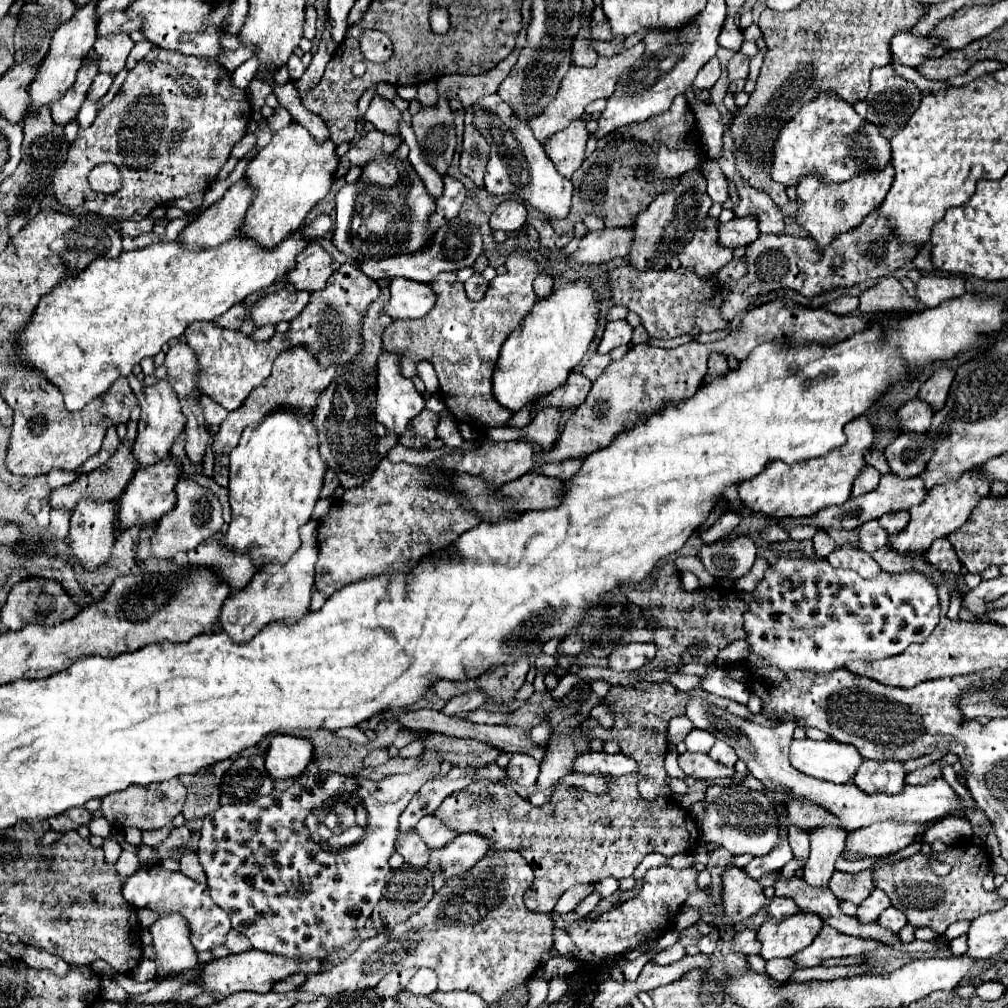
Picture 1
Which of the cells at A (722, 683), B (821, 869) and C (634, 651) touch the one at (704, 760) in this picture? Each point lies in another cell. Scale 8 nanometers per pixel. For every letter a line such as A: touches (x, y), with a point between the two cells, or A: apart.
A: apart
B: apart
C: apart

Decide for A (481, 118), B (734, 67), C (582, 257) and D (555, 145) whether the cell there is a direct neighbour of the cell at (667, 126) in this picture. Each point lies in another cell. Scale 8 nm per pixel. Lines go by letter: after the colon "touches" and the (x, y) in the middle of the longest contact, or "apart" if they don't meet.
A: touches (570, 203)
B: apart
C: touches (618, 228)
D: touches (577, 168)

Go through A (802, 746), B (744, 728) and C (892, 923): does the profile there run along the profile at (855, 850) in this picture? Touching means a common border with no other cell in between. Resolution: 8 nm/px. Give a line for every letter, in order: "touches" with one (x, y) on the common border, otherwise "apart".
A: apart
B: touches (888, 820)
C: apart

